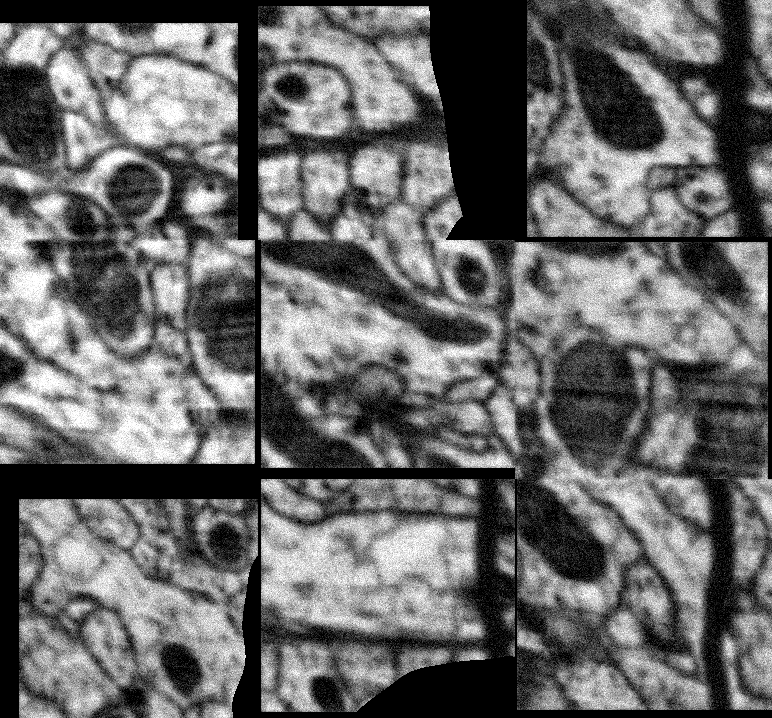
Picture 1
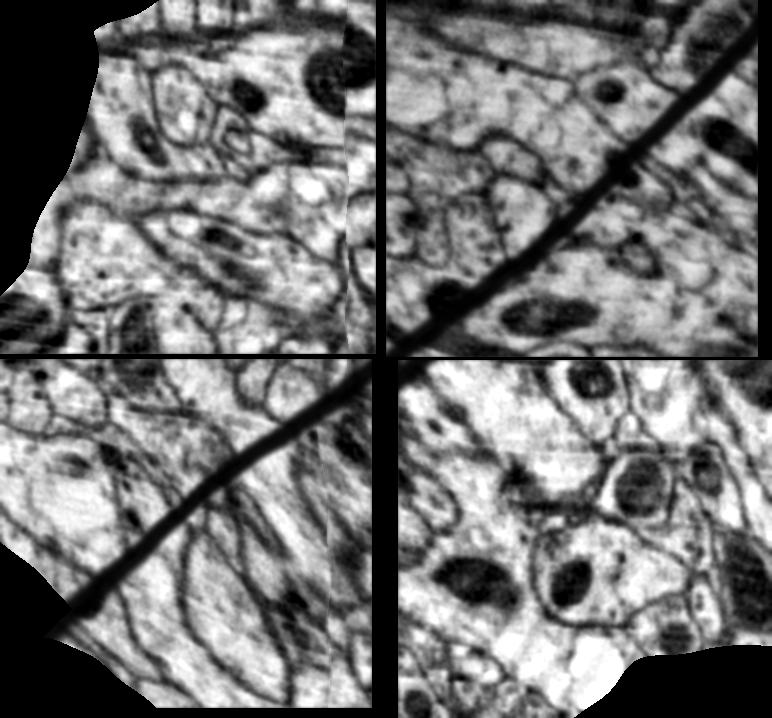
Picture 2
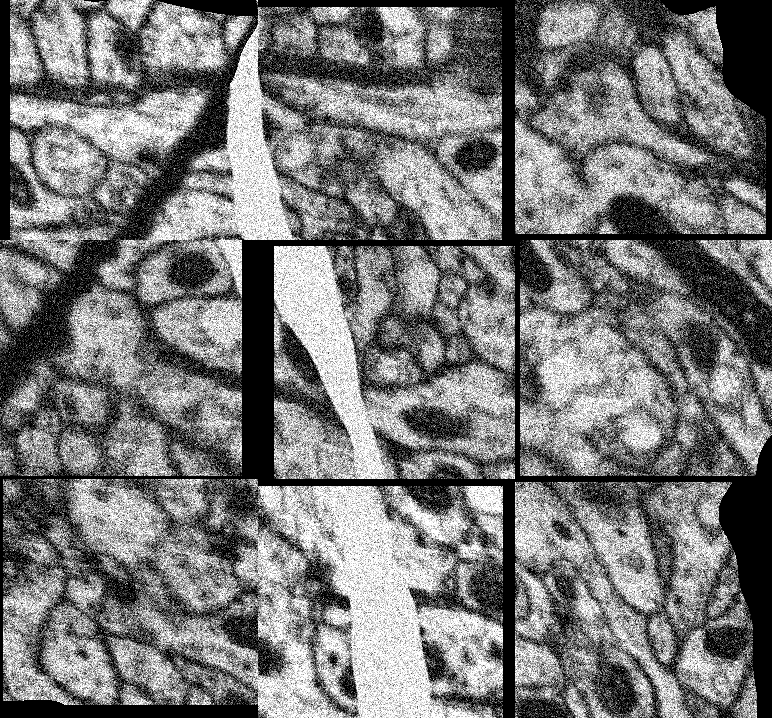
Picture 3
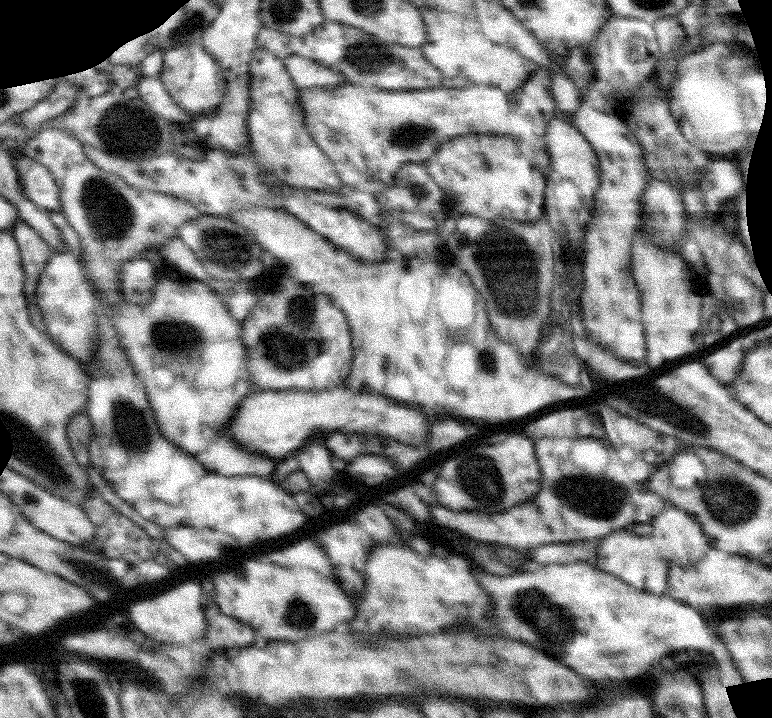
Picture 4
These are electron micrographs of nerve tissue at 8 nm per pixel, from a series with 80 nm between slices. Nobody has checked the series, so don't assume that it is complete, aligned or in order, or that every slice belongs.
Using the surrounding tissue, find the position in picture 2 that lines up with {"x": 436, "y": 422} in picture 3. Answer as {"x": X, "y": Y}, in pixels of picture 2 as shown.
{"x": 541, "y": 316}

